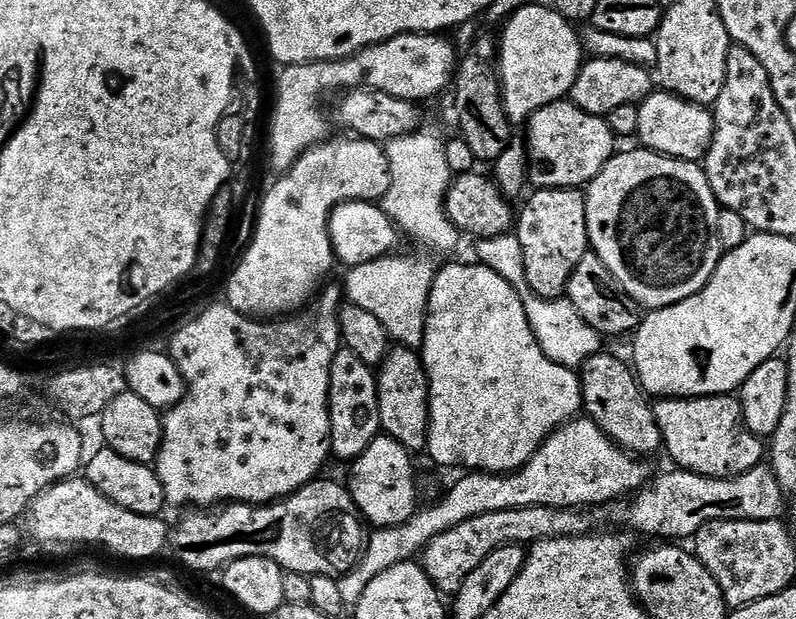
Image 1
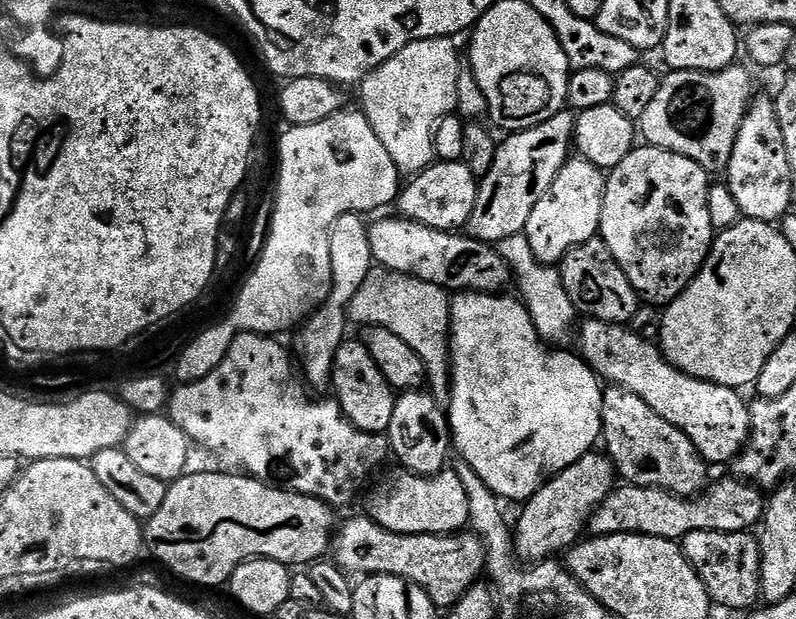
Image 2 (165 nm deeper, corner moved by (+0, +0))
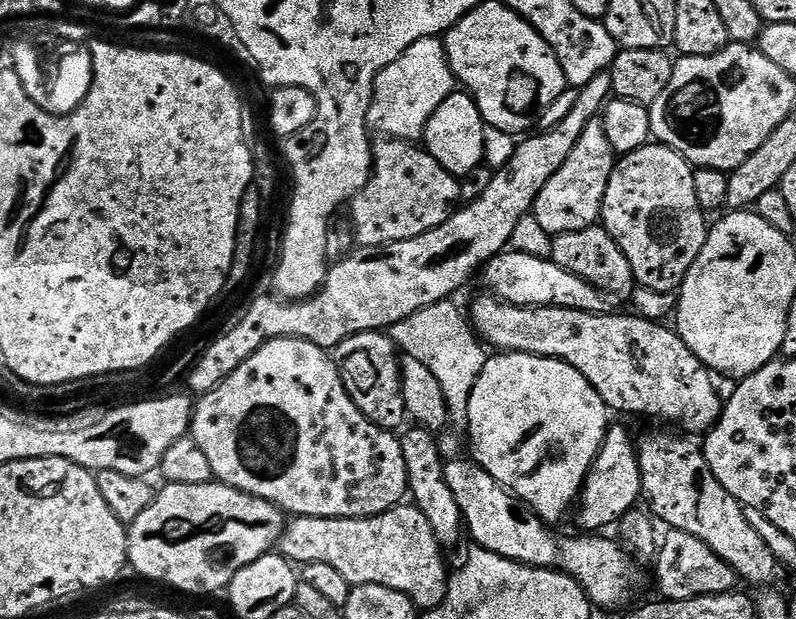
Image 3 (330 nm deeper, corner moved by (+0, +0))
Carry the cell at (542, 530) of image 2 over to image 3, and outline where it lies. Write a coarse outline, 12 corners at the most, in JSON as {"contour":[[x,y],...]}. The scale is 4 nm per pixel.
{"contour":[[609,427],[578,512],[585,533],[619,525],[641,499],[637,445]]}

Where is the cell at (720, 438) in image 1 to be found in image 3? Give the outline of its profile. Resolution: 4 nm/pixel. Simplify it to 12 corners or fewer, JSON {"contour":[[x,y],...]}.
{"contour":[[472,304],[485,345],[565,360],[613,413],[707,433],[713,373],[639,314]]}

